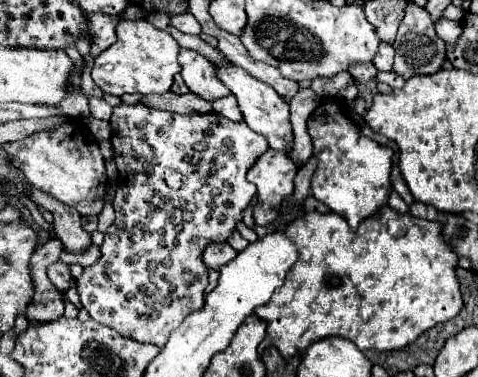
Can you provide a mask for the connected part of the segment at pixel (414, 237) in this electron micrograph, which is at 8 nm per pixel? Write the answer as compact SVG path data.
M386 205L386 209L364 219L360 227L352 231L340 215L312 211L292 221L286 235L296 243L300 257L288 271L284 285L274 291L266 305L256 309L256 315L268 323L266 337L260 343L260 355L266 347L274 345L282 357L294 357L304 353L314 341L330 335L350 339L360 351L402 349L436 323L454 319L462 309L460 283L456 277L458 255L444 239L440 221L418 219L410 213L398 213Z

